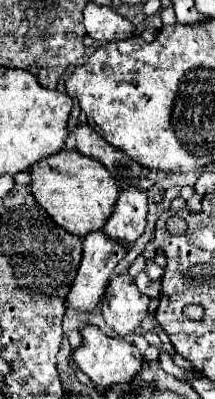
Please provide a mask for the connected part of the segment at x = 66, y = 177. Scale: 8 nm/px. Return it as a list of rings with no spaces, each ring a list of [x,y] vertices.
[[[63,149],[63,153],[39,161],[39,165],[31,167],[31,177],[31,193],[37,199],[37,203],[49,213],[49,217],[59,227],[77,237],[101,231],[105,221],[111,217],[119,197],[119,187],[111,173],[107,173],[107,169],[99,165],[99,161],[83,157],[79,151]]]

